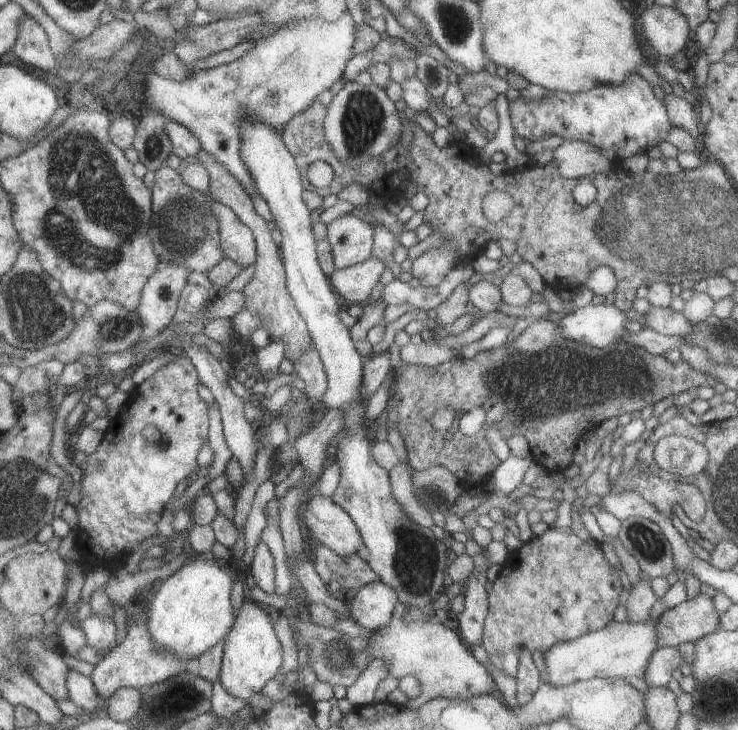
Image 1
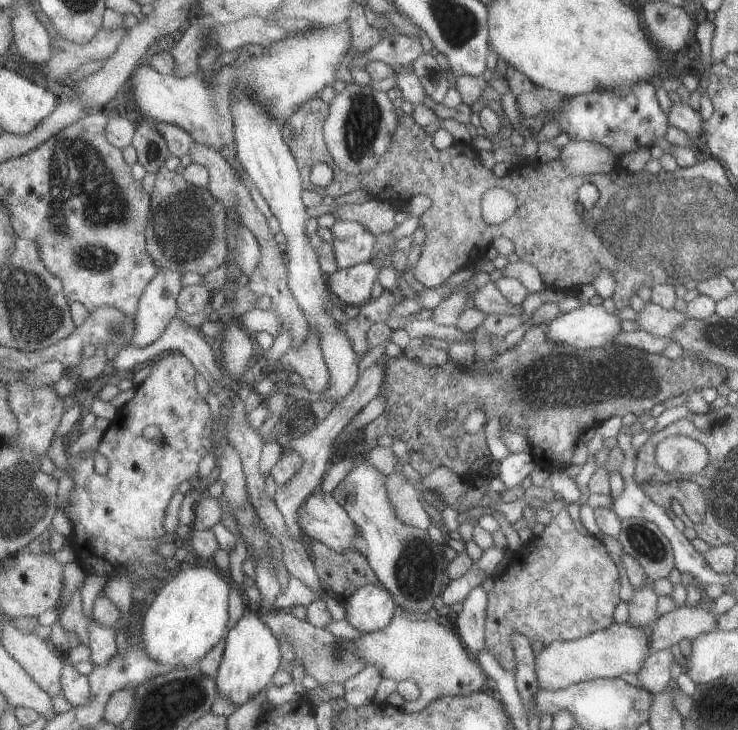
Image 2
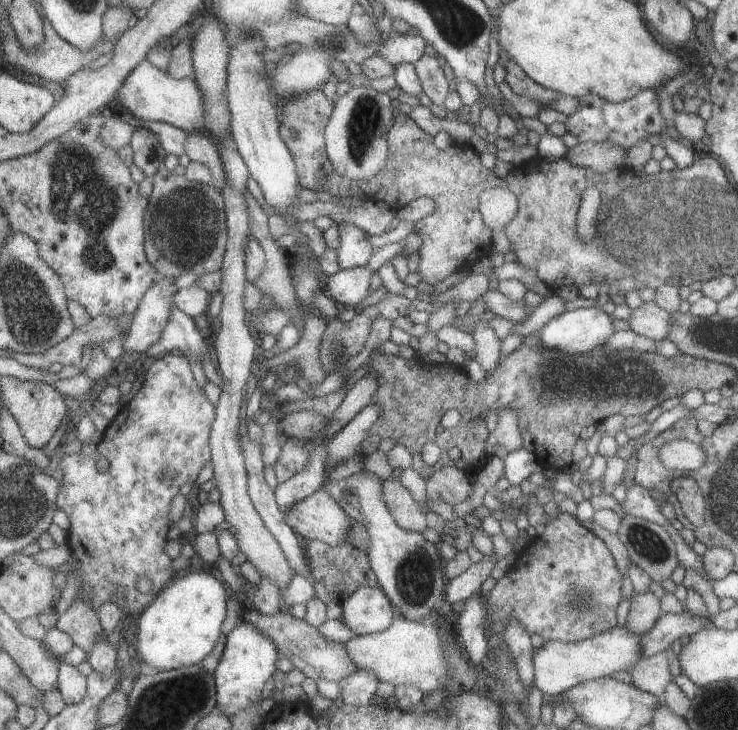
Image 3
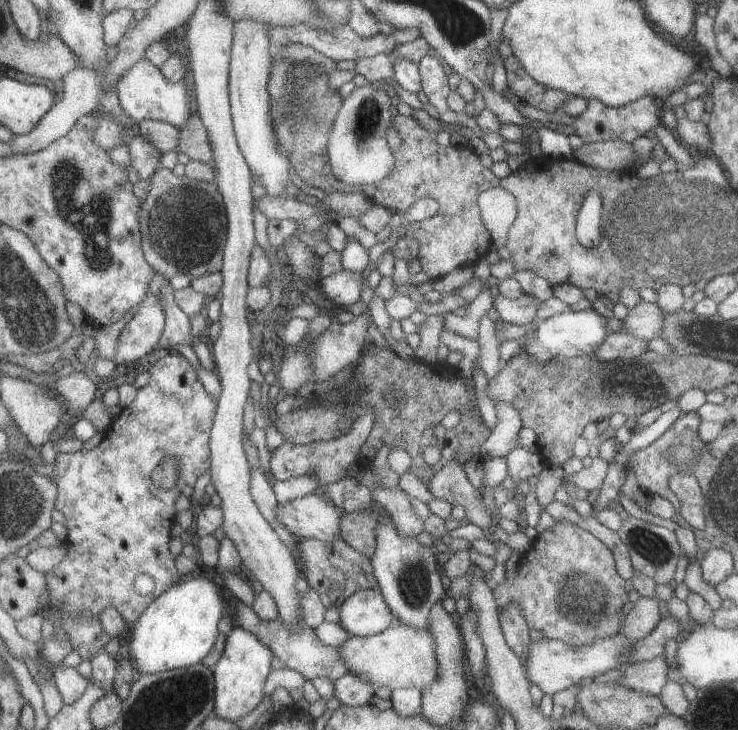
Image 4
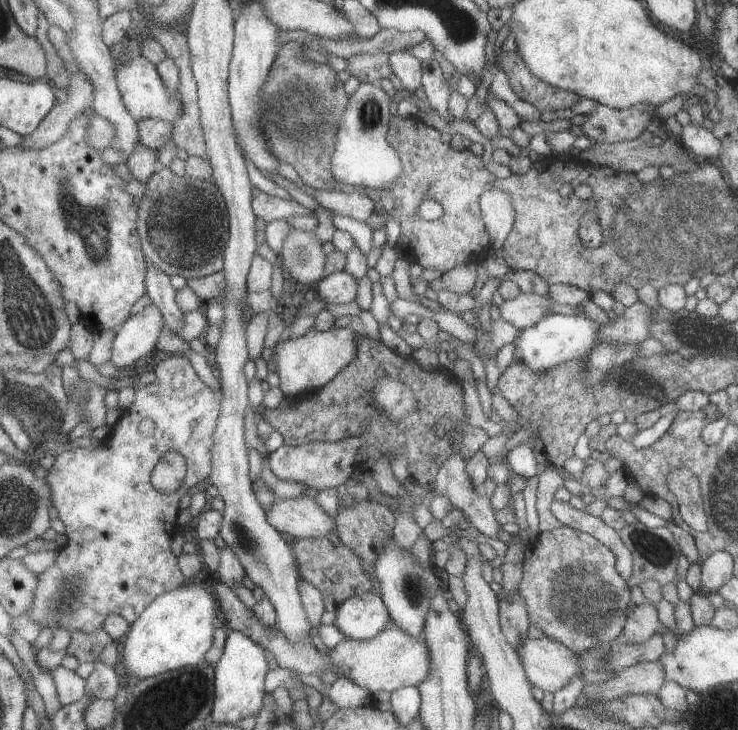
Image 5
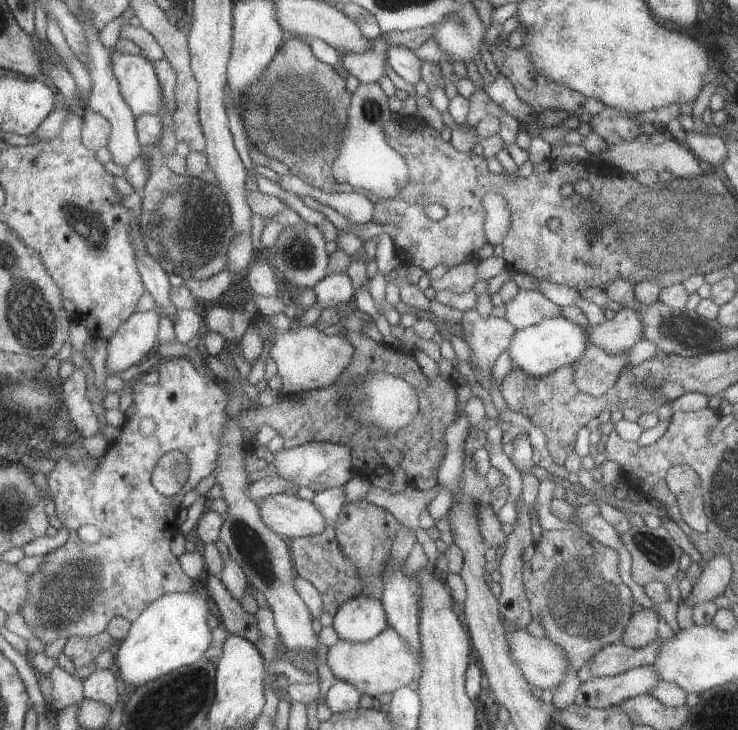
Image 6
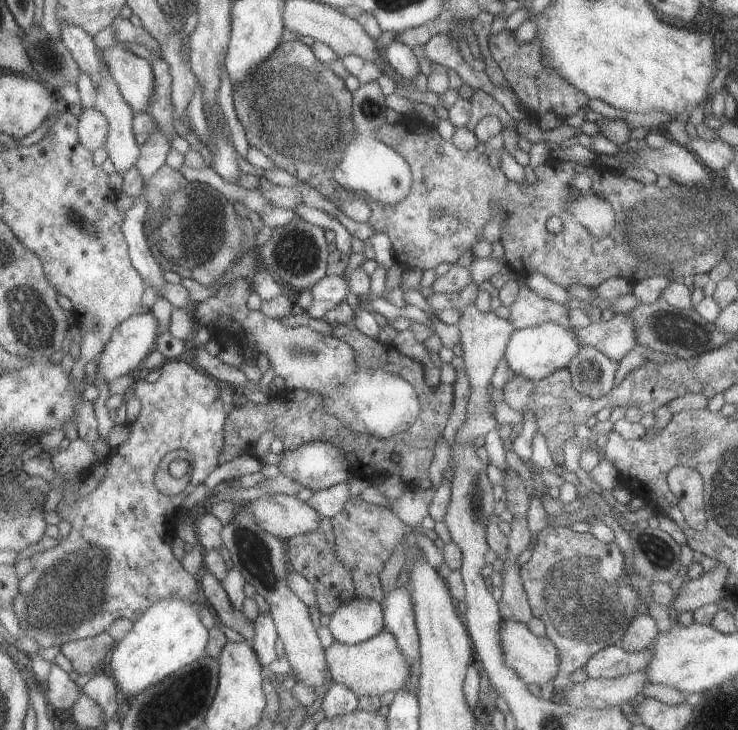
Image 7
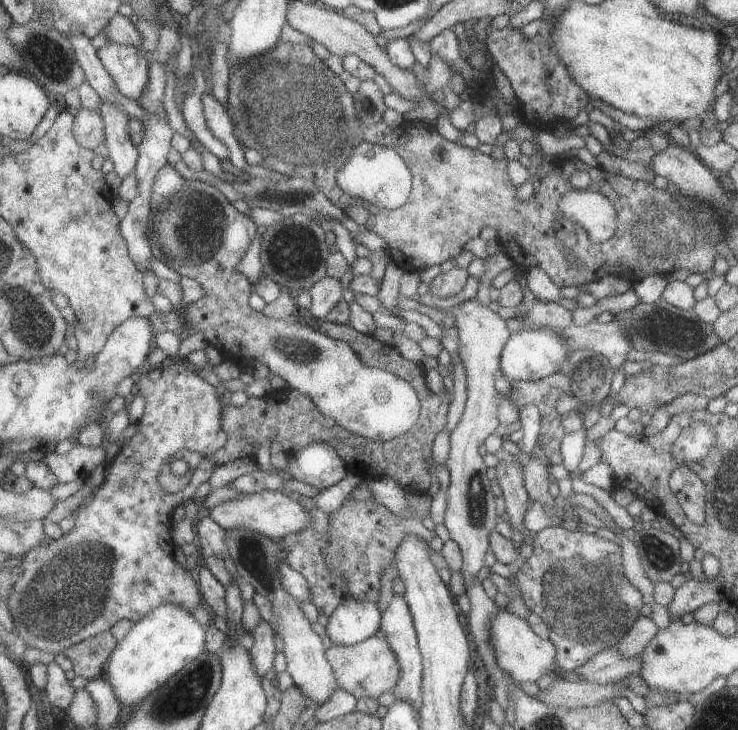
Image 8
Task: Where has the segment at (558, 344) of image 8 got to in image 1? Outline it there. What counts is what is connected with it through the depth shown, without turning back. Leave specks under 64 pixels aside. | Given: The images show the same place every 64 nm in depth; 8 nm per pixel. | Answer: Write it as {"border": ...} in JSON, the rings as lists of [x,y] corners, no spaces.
{"border":[[[588,304],[584,308],[575,308],[558,322],[559,333],[563,338],[586,345],[607,348],[614,342],[621,341],[625,330],[626,311],[614,304]]]}

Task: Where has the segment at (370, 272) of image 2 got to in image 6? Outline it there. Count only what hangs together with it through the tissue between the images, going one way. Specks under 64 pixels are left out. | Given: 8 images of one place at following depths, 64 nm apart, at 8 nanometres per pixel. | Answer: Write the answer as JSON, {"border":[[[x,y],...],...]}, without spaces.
{"border":[[[345,272],[327,275],[313,289],[316,293],[316,303],[308,309],[301,310],[296,320],[297,327],[313,327],[326,308],[350,303],[356,293],[350,276]]]}

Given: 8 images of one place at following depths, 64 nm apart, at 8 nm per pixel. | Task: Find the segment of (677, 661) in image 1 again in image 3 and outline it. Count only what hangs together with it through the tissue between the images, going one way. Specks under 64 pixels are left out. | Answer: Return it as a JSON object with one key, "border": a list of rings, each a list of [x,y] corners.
{"border":[[[665,651],[650,657],[643,657],[628,671],[632,676],[632,685],[639,690],[656,697],[662,697],[666,687],[671,682],[668,673],[667,653]]]}

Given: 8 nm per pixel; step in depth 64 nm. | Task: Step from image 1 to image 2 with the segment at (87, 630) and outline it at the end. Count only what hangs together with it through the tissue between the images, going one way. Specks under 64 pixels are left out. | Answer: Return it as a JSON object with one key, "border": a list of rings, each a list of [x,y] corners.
{"border":[[[94,618],[89,627],[90,643],[94,666],[107,664],[118,653],[116,630]]]}

